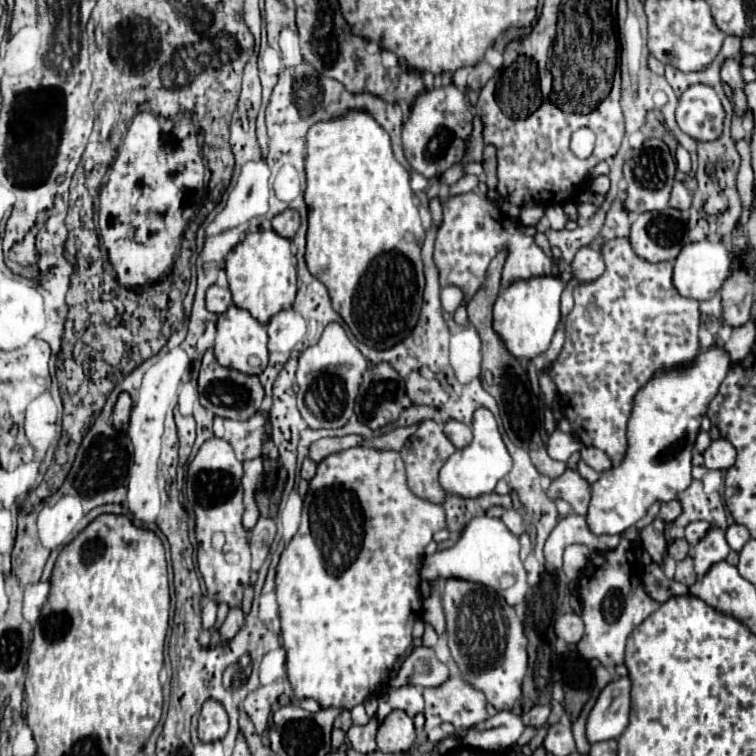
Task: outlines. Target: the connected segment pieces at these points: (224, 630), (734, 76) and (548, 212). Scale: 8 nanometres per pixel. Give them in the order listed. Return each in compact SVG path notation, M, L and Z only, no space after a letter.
M231 607L229 609L229 615L227 615L227 619L223 621L223 625L221 625L221 641L227 641L227 639L231 639L231 637L235 637L235 633L239 631L239 627L243 625L243 609L241 607Z
M725 59L721 65L721 79L733 87L733 95L735 95L739 115L743 115L747 109L747 101L745 101L745 93L743 93L745 83L743 83L741 73L739 73L739 63L735 63L733 59Z
M549 205L545 209L545 217L549 219L551 229L563 229L567 223L567 217L565 217L565 211L561 205Z

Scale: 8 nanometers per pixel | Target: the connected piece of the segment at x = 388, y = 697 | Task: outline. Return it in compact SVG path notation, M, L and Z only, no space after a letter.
M403 685L403 687L387 687L381 691L379 695L379 709L377 709L377 723L381 725L385 721L385 717L393 711L393 709L401 709L405 711L409 717L415 717L417 713L423 711L423 695L421 695L421 687L415 685Z

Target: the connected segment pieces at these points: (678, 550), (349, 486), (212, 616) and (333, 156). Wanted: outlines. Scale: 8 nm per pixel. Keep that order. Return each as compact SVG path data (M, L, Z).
M677 539L677 541L673 541L673 543L669 545L669 557L673 557L675 561L685 559L687 553L689 553L689 545L685 543L685 539Z
M351 447L339 453L327 455L319 465L315 477L309 481L309 491L305 495L303 505L303 519L299 525L297 535L287 543L287 547L281 553L281 561L277 565L277 579L275 579L275 591L277 591L277 603L281 613L281 637L283 647L287 651L287 677L295 689L295 699L311 697L321 707L337 707L337 709L351 709L359 703L363 703L369 695L375 695L375 691L381 691L387 687L389 681L389 669L407 653L411 647L411 629L417 619L421 619L421 597L419 597L419 567L425 557L425 547L431 543L433 533L447 527L445 521L445 509L443 505L435 505L429 501L423 501L415 497L405 479L405 465L401 461L399 451L393 449L373 449L373 447Z
M211 599L203 601L203 629L211 629L217 619L217 603Z
M349 109L345 117L319 121L307 133L307 189L305 201L309 207L307 231L307 267L321 283L327 285L333 309L349 325L351 333L365 345L387 349L411 335L421 309L425 287L421 243L425 229L421 225L415 193L409 185L409 171L395 159L391 139L369 113Z

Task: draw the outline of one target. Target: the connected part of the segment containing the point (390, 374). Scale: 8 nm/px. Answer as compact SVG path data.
M375 363L365 371L359 395L355 401L355 415L373 431L397 421L403 411L405 381L389 363Z

